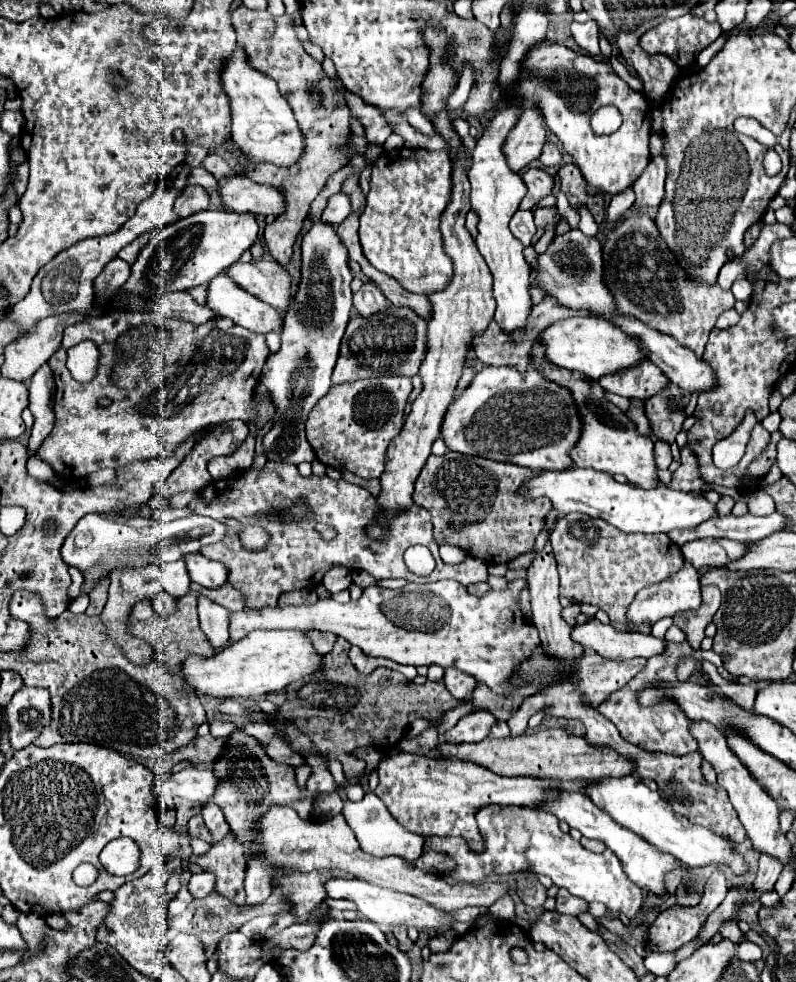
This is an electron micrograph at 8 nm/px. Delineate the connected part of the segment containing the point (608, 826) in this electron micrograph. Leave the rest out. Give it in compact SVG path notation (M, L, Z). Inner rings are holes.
M566 795L566 799L560 799L558 803L554 803L554 807L542 807L542 811L554 813L560 821L566 821L570 827L578 829L584 837L602 841L620 859L628 879L632 883L636 883L638 887L642 887L644 891L654 893L660 899L670 893L666 883L664 883L664 877L666 877L666 873L676 869L676 857L670 855L670 853L664 853L664 851L660 851L656 847L652 847L650 843L646 843L642 837L638 837L630 829L618 825L608 813L598 809L588 797L584 797L584 795L580 795L580 797L578 795Z

